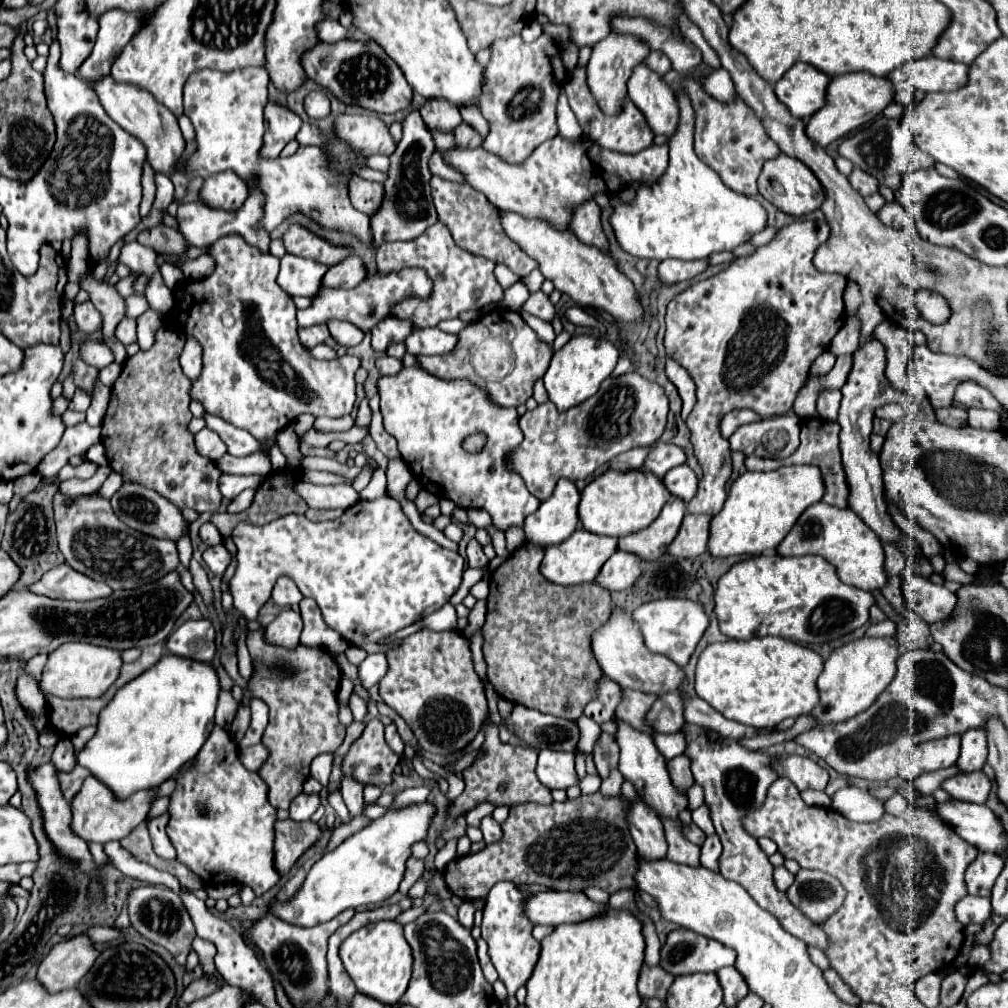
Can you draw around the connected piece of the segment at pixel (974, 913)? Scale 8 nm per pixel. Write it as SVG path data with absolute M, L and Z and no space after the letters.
M965 896L955 906L957 920L961 924L985 924L991 916L991 902L985 896Z

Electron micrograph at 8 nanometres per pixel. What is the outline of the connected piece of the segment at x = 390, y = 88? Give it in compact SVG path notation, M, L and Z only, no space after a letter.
M341 40L337 44L319 42L301 56L305 74L317 84L329 88L341 102L355 104L377 114L395 114L409 108L413 90L401 74L399 66L385 54L377 42Z

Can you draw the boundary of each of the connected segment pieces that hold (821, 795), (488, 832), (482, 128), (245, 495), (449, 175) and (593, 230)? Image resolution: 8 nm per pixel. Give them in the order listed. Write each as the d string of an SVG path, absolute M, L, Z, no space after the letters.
M801 792L801 796L803 796L805 802L809 802L809 804L831 808L831 798L829 798L825 792Z
M485 816L481 820L479 830L483 832L483 842L485 844L493 844L493 842L499 842L501 840L501 826L493 820L493 816Z
M461 104L461 106L459 106L459 110L461 110L463 120L465 120L469 126L473 126L481 136L483 136L485 132L489 132L485 118L481 116L481 112L477 110L477 106L475 106L475 104Z
M243 491L227 507L229 513L239 513L247 510L252 504L255 491Z
M439 152L433 154L433 158L431 158L431 162L429 162L429 168L431 168L431 172L433 172L435 176L441 176L441 178L447 178L447 180L453 180L453 182L465 182L465 178L463 178L457 170L453 170L451 166L447 166L447 164L443 162L443 158L441 158Z
M587 200L573 208L571 230L577 234L577 238L581 238L581 242L607 250L607 238L601 230L601 220L599 220L599 206L593 200Z

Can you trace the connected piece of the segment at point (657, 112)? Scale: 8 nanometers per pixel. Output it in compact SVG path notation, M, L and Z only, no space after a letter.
M645 62L633 68L627 86L631 102L643 112L651 130L671 136L673 126L677 126L677 100L673 98L673 88L663 78L657 78Z

